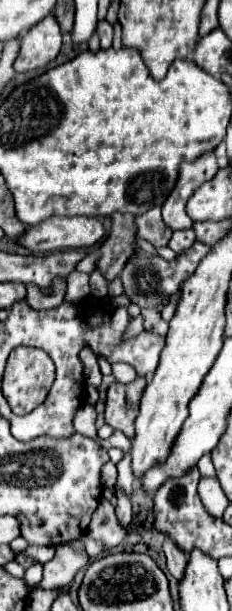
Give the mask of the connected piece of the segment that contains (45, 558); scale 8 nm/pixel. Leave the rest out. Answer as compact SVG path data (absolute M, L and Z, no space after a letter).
M32 547L32 559L40 561L40 563L48 563L54 557L54 549L52 547Z

